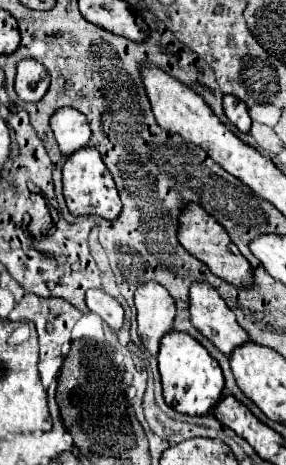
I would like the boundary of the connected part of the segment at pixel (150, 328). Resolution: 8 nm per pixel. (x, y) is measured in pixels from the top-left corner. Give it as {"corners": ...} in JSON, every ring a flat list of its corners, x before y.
{"corners":[[146,282,134,294,134,304,138,310,138,334,144,348,156,356,160,338,172,330,176,316,176,306,168,290,158,282]]}

